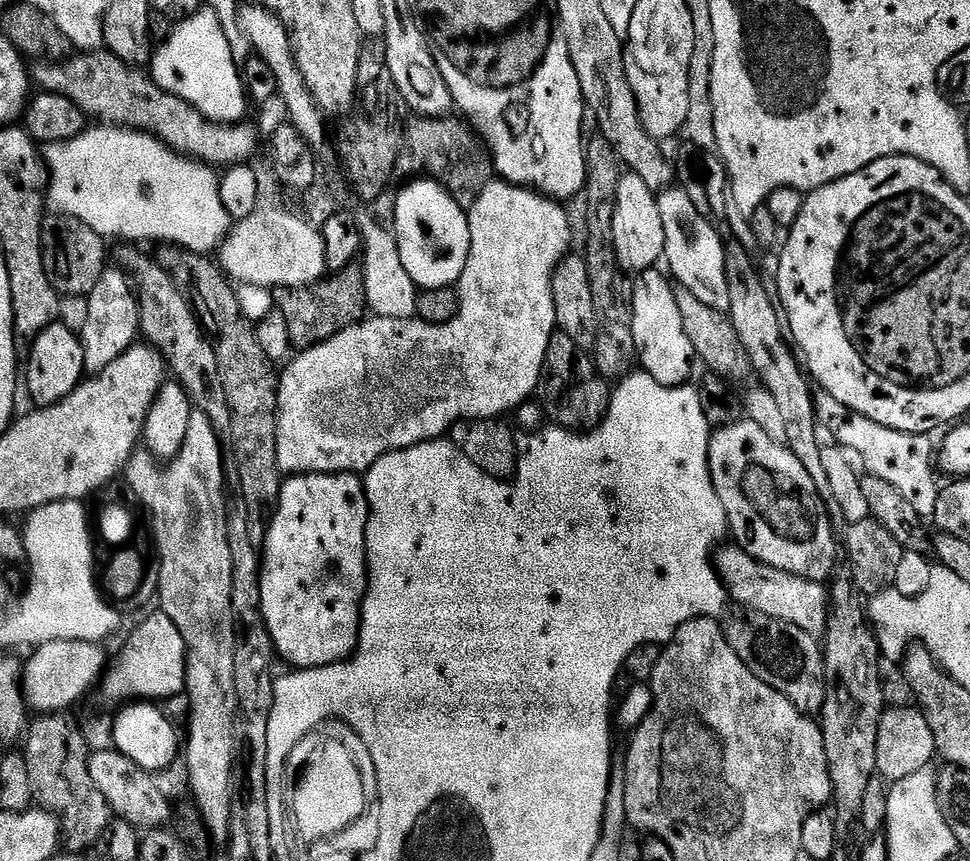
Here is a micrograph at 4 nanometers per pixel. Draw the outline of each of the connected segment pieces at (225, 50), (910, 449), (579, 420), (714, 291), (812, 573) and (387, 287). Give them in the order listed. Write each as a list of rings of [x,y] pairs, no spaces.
[[[207,6],[201,7],[199,12],[191,16],[183,17],[173,27],[172,35],[155,49],[150,61],[150,75],[162,90],[190,102],[190,106],[194,106],[208,120],[215,120],[218,124],[234,124],[245,119],[244,111],[250,105],[250,100],[244,89],[241,69],[231,57],[230,44],[226,42],[218,14]]]
[[[827,394],[817,395],[815,401],[819,423],[823,427],[825,424],[841,440],[837,441],[849,453],[857,452],[864,459],[864,464],[868,467],[867,471],[871,475],[882,478],[890,482],[890,486],[896,487],[904,495],[906,502],[910,502],[910,506],[918,510],[922,518],[935,517],[936,503],[940,497],[942,484],[941,481],[936,481],[934,444],[932,448],[931,442],[928,441],[931,439],[927,435],[890,430],[862,414],[846,411],[842,402]]]
[[[557,331],[550,338],[550,346],[546,350],[546,362],[542,366],[542,378],[536,388],[536,396],[545,417],[557,428],[569,430],[591,430],[604,419],[608,412],[610,399],[610,384],[600,375],[596,368],[595,359],[589,353],[583,352],[578,346],[574,346],[573,340],[562,331]]]
[[[679,186],[665,188],[657,195],[656,201],[658,202],[658,214],[662,214],[662,230],[666,230],[664,260],[666,265],[668,264],[667,271],[670,273],[671,279],[679,287],[690,290],[690,294],[694,294],[694,298],[698,298],[698,302],[703,302],[704,305],[719,312],[727,313],[730,306],[730,286],[726,286],[726,258],[724,257],[726,240],[725,237],[720,237],[723,236],[721,229],[706,218],[702,218],[698,206],[694,206],[694,202],[690,202],[690,194],[686,194],[684,188]]]
[[[741,418],[711,433],[708,461],[714,490],[726,510],[731,539],[746,554],[807,580],[824,582],[837,571],[837,533],[816,492],[814,478],[806,474],[806,466],[794,458],[787,444],[774,442],[762,426]]]
[[[360,216],[360,239],[362,241],[362,269],[364,271],[367,307],[372,316],[382,318],[402,318],[410,320],[416,316],[416,297],[418,286],[406,274],[406,266],[402,266],[402,254],[396,245],[395,235],[388,232],[376,220],[368,216]]]

